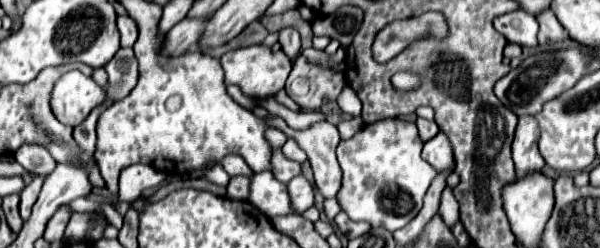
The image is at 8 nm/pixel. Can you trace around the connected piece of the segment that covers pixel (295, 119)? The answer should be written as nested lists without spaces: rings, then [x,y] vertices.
[[[272,97],[258,99],[258,103],[260,103],[262,107],[266,107],[272,115],[282,117],[292,129],[306,129],[306,127],[310,127],[310,125],[314,125],[314,123],[318,123],[318,121],[326,121],[324,113],[320,113],[320,111],[302,111],[302,113],[294,113],[294,111],[286,109],[284,105],[276,105]]]

